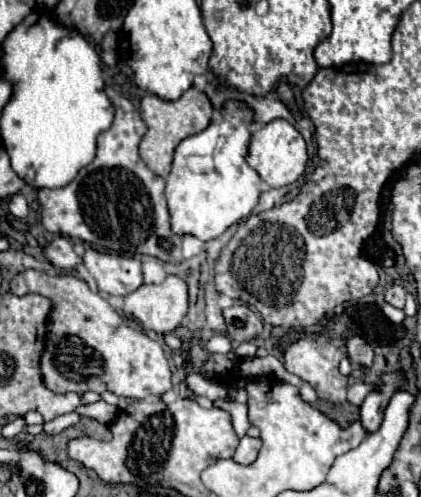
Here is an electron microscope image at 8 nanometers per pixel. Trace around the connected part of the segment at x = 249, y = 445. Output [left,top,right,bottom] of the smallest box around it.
[233,437,261,465]

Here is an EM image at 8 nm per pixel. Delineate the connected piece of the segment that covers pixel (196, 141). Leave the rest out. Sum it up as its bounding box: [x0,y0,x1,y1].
[165,101,261,241]

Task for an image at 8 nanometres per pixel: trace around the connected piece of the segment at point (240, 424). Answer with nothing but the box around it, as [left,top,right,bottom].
[214,399,249,439]

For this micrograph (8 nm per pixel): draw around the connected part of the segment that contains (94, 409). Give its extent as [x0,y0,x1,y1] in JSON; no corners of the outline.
[75,401,117,425]

